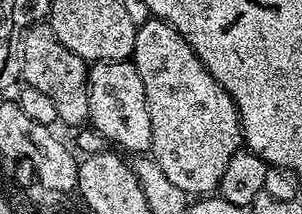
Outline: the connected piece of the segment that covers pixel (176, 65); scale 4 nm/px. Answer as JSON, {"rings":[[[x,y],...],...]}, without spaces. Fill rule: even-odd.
{"rings":[[[151,16],[138,26],[131,58],[145,88],[145,104],[149,104],[149,124],[153,128],[150,157],[161,164],[161,172],[169,176],[169,181],[189,196],[218,191],[229,160],[244,145],[235,101],[213,80],[187,41],[160,18]]]}

